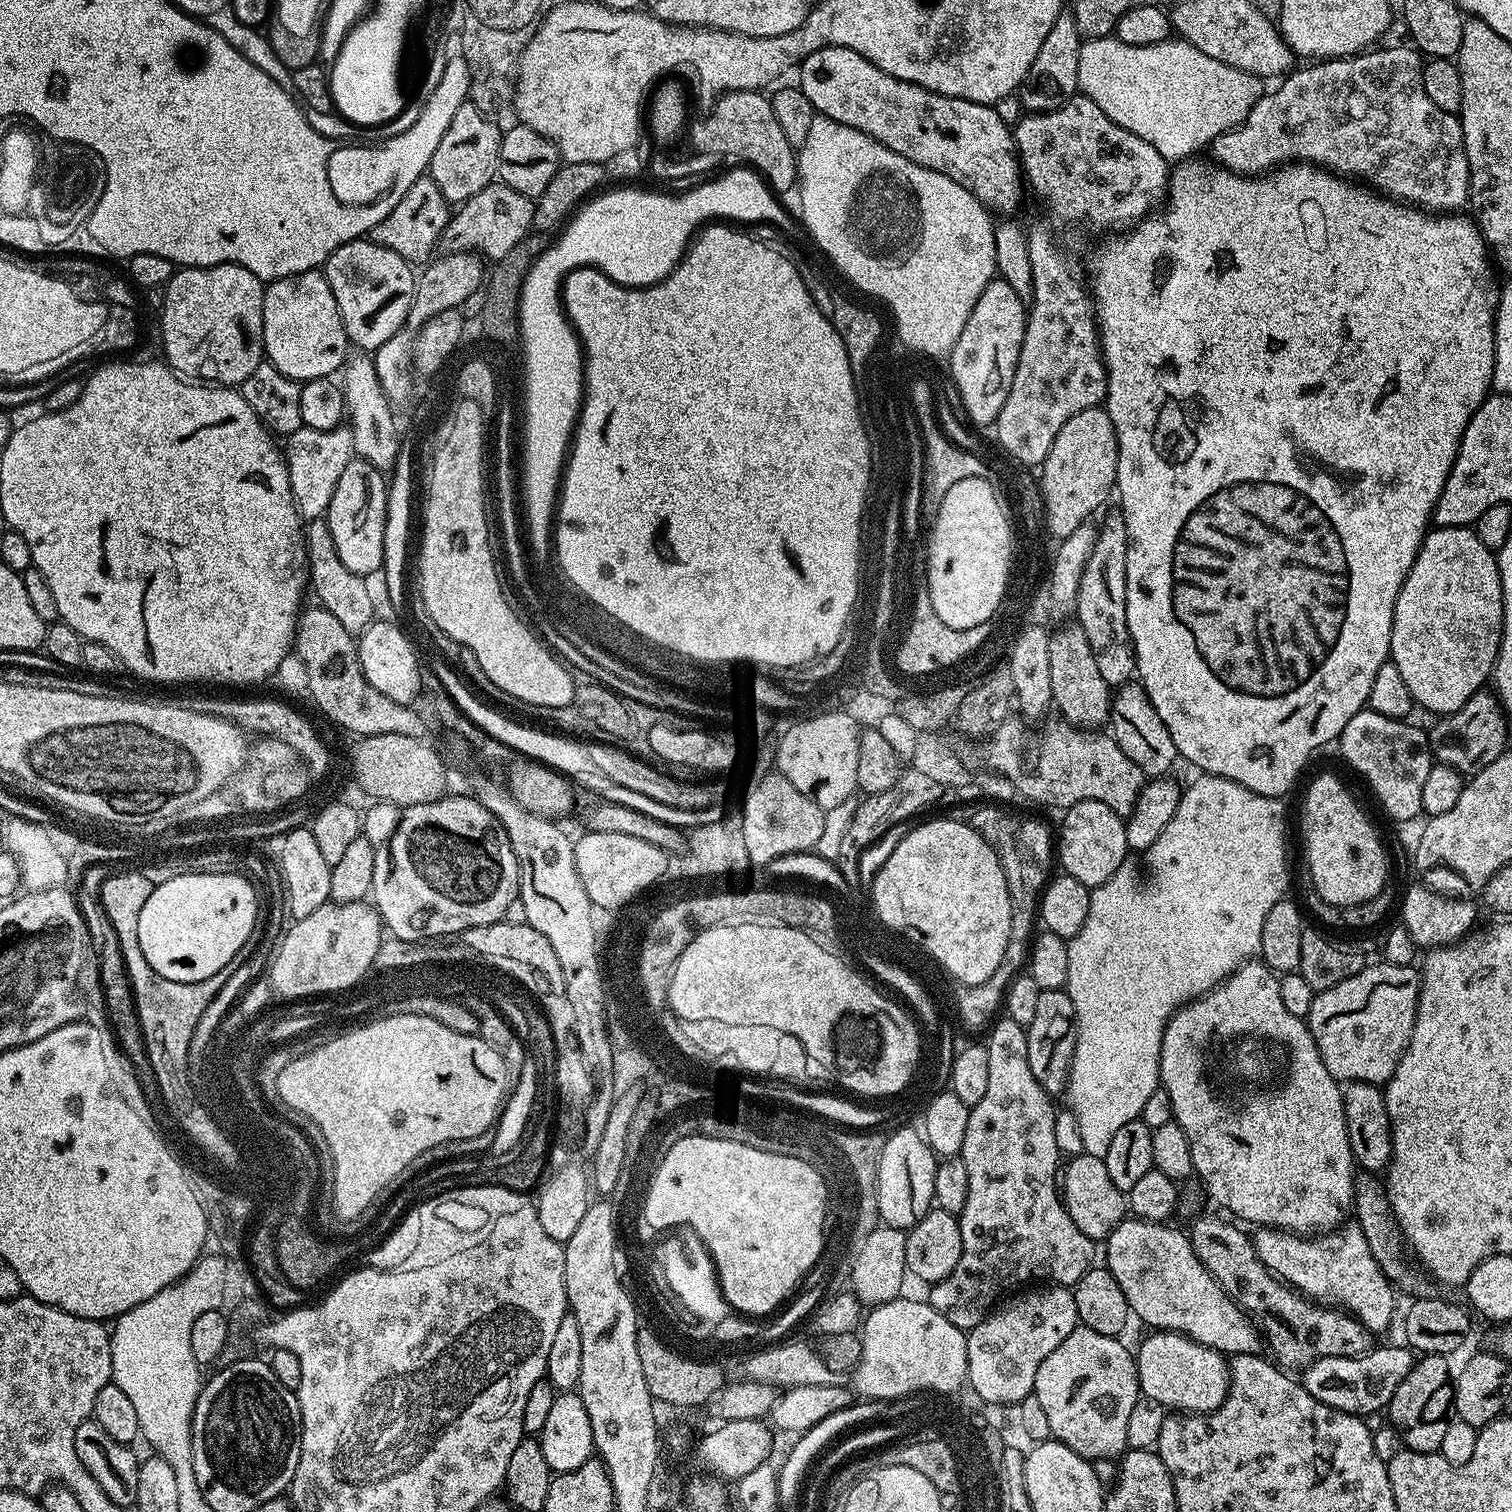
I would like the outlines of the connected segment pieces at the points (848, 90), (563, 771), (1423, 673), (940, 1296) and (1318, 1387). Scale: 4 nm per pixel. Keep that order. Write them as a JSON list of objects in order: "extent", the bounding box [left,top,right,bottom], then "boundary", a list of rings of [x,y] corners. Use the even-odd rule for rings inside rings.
[{"extent":[798,46,1026,214],"boundary":[[[829,46],[818,50],[804,59],[804,63],[799,65],[799,72],[798,87],[819,115],[834,118],[834,122],[842,126],[854,126],[854,130],[862,130],[862,134],[894,150],[894,154],[902,154],[902,158],[910,158],[910,162],[938,170],[938,174],[946,174],[946,178],[954,178],[954,182],[972,191],[980,203],[993,213],[1012,214],[1019,206],[1020,199],[1026,193],[1026,181],[1022,175],[1020,157],[1016,154],[1014,132],[1010,124],[996,113],[993,105],[950,98],[926,90],[914,82],[894,78],[849,48]]]},{"extent":[511,722,725,830],"boundary":[[[524,722],[518,723],[518,746],[513,746],[511,751],[521,757],[535,760],[541,764],[547,764],[561,776],[567,778],[573,785],[585,788],[588,792],[593,792],[597,801],[605,804],[617,804],[618,806],[630,806],[630,810],[638,810],[638,814],[644,814],[647,818],[652,818],[654,822],[664,823],[666,826],[679,830],[693,830],[702,826],[710,826],[719,820],[725,819],[724,808],[710,807],[702,809],[678,809],[677,806],[666,806],[663,802],[656,802],[653,798],[648,798],[645,794],[630,790],[629,787],[620,786],[617,782],[612,782],[594,764],[591,755],[583,748],[581,741],[576,738],[569,738],[564,734],[557,734],[552,730],[545,730],[540,726],[532,726]]]},{"extent":[1390,527,1504,714],"boundary":[[[1433,527],[1424,537],[1422,546],[1416,555],[1414,566],[1410,566],[1410,570],[1402,582],[1402,590],[1398,590],[1398,598],[1394,606],[1394,618],[1392,619],[1392,633],[1390,634],[1390,662],[1394,666],[1398,666],[1402,678],[1406,681],[1406,690],[1410,690],[1413,701],[1419,707],[1421,704],[1428,712],[1436,712],[1435,714],[1447,714],[1466,706],[1466,702],[1470,702],[1472,695],[1481,691],[1489,683],[1492,667],[1496,665],[1498,650],[1502,642],[1503,625],[1504,599],[1502,598],[1502,578],[1500,577],[1497,553],[1482,543],[1478,534],[1471,527]]]},{"extent":[926,1018,1094,1330],"boundary":[[[1007,1018],[1000,1019],[991,1025],[987,1033],[990,1074],[986,1081],[986,1094],[982,1094],[981,1100],[969,1107],[966,1138],[962,1138],[959,1155],[962,1162],[966,1162],[968,1172],[966,1206],[962,1206],[958,1217],[962,1230],[962,1258],[958,1258],[958,1266],[954,1266],[949,1276],[927,1289],[928,1296],[926,1295],[927,1303],[938,1310],[938,1314],[942,1314],[946,1322],[954,1322],[954,1326],[965,1330],[978,1326],[978,1322],[988,1317],[1005,1293],[1017,1286],[1027,1285],[1024,1283],[1028,1279],[1036,1280],[1032,1282],[1051,1282],[1056,1286],[1075,1286],[1082,1274],[1086,1274],[1094,1264],[1094,1242],[1086,1238],[1082,1230],[1078,1230],[1078,1226],[1074,1226],[1074,1218],[1070,1218],[1064,1208],[1058,1191],[1058,1173],[1062,1168],[1062,1159],[1060,1160],[1060,1144],[1056,1141],[1053,1097],[1030,1070],[1030,1058],[1026,1054],[1028,1034],[1025,1025]]]},{"extent":[1303,1346,1414,1418],"boundary":[[[1376,1346],[1366,1355],[1354,1358],[1322,1358],[1309,1368],[1303,1369],[1304,1389],[1314,1394],[1318,1402],[1326,1402],[1326,1406],[1349,1412],[1351,1416],[1367,1418],[1373,1414],[1383,1413],[1394,1398],[1395,1390],[1410,1374],[1414,1363],[1413,1349],[1407,1346],[1399,1347]]]}]

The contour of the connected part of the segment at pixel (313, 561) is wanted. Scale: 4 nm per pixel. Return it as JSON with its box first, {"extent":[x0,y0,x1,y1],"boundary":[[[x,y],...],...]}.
{"extent":[304,519,374,632],"boundary":[[[327,519],[309,520],[304,524],[304,549],[308,559],[308,584],[320,599],[317,600],[319,607],[330,610],[330,614],[334,614],[334,618],[338,618],[348,632],[363,632],[374,620],[369,581],[342,566],[342,558],[338,558],[338,550],[334,550],[334,538],[330,534]]]}

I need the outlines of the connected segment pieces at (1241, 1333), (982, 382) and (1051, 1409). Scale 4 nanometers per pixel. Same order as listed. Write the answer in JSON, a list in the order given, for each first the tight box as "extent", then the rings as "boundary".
[{"extent":[1106,1218,1262,1357],"boundary":[[[1125,1218],[1120,1225],[1109,1234],[1106,1247],[1108,1247],[1108,1261],[1106,1261],[1106,1267],[1110,1274],[1114,1274],[1114,1282],[1118,1282],[1118,1286],[1122,1286],[1122,1294],[1126,1294],[1126,1302],[1128,1303],[1128,1311],[1133,1317],[1136,1316],[1144,1324],[1149,1324],[1149,1329],[1159,1330],[1161,1332],[1181,1332],[1183,1336],[1189,1336],[1194,1342],[1198,1342],[1202,1346],[1212,1348],[1216,1352],[1222,1352],[1229,1357],[1233,1356],[1250,1356],[1261,1351],[1262,1348],[1262,1333],[1253,1324],[1249,1316],[1243,1312],[1239,1306],[1236,1305],[1232,1299],[1222,1290],[1222,1286],[1218,1286],[1218,1282],[1215,1278],[1208,1273],[1207,1266],[1204,1265],[1198,1258],[1198,1254],[1194,1254],[1194,1246],[1187,1231],[1179,1232],[1176,1228],[1168,1228],[1167,1223],[1161,1222],[1159,1224],[1151,1224],[1148,1220],[1137,1220],[1135,1218]]]},{"extent":[950,278,1027,425],"boundary":[[[999,278],[991,280],[986,290],[982,290],[978,302],[974,302],[974,310],[970,310],[970,318],[966,318],[966,326],[962,326],[962,334],[958,334],[958,342],[950,353],[952,380],[956,383],[957,394],[960,395],[959,407],[962,412],[964,407],[963,415],[973,425],[995,425],[1002,406],[1006,406],[1006,394],[1010,394],[1010,386],[1014,382],[1014,370],[1018,366],[1018,354],[1022,350],[1027,325],[1026,305],[1022,302],[1022,298],[1018,298],[1018,294],[1014,294],[1014,286]]]},{"extent":[1034,1326,1142,1462],"boundary":[[[1078,1326],[1070,1338],[1038,1366],[1034,1394],[1050,1421],[1051,1439],[1060,1440],[1070,1446],[1074,1454],[1093,1462],[1115,1461],[1124,1455],[1129,1447],[1128,1427],[1132,1424],[1136,1403],[1142,1400],[1133,1349],[1128,1349],[1122,1341]]]}]

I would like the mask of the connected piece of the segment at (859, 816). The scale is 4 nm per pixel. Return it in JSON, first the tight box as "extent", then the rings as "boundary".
{"extent":[842,766,947,852],"boundary":[[[913,766],[901,771],[897,782],[892,787],[879,793],[869,794],[861,799],[857,812],[852,818],[852,824],[850,824],[842,842],[844,852],[865,850],[865,848],[879,841],[888,830],[898,824],[907,823],[908,818],[936,803],[947,792],[946,786]]]}

